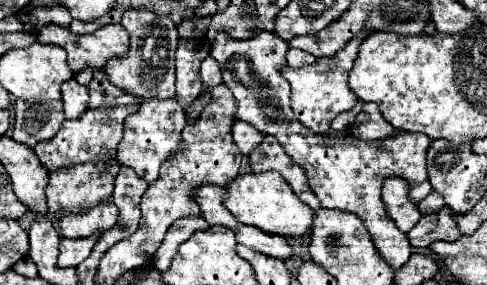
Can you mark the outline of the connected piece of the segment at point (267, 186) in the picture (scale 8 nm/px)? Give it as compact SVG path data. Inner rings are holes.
M277 172L239 174L225 190L227 190L227 196L225 196L227 208L243 224L261 228L267 234L277 234L293 240L307 236L313 228L315 212L295 196L291 186Z

